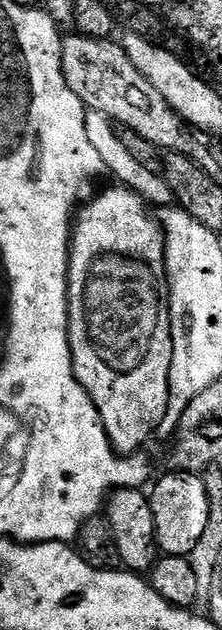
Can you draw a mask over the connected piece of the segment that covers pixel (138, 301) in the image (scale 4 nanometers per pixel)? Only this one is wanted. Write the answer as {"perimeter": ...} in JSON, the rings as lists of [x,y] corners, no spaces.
{"perimeter":[[[115,184],[112,187],[112,190],[100,189],[78,211],[77,221],[73,226],[71,267],[67,269],[67,335],[71,345],[75,379],[87,389],[87,395],[93,400],[105,432],[111,441],[111,447],[114,448],[116,454],[126,456],[140,453],[144,449],[143,445],[149,440],[152,441],[155,429],[158,428],[162,417],[165,416],[166,405],[169,401],[169,368],[173,364],[171,297],[167,287],[167,236],[159,224],[158,217],[153,213],[152,207],[144,202],[143,197],[139,194],[134,194],[122,184]]]}

